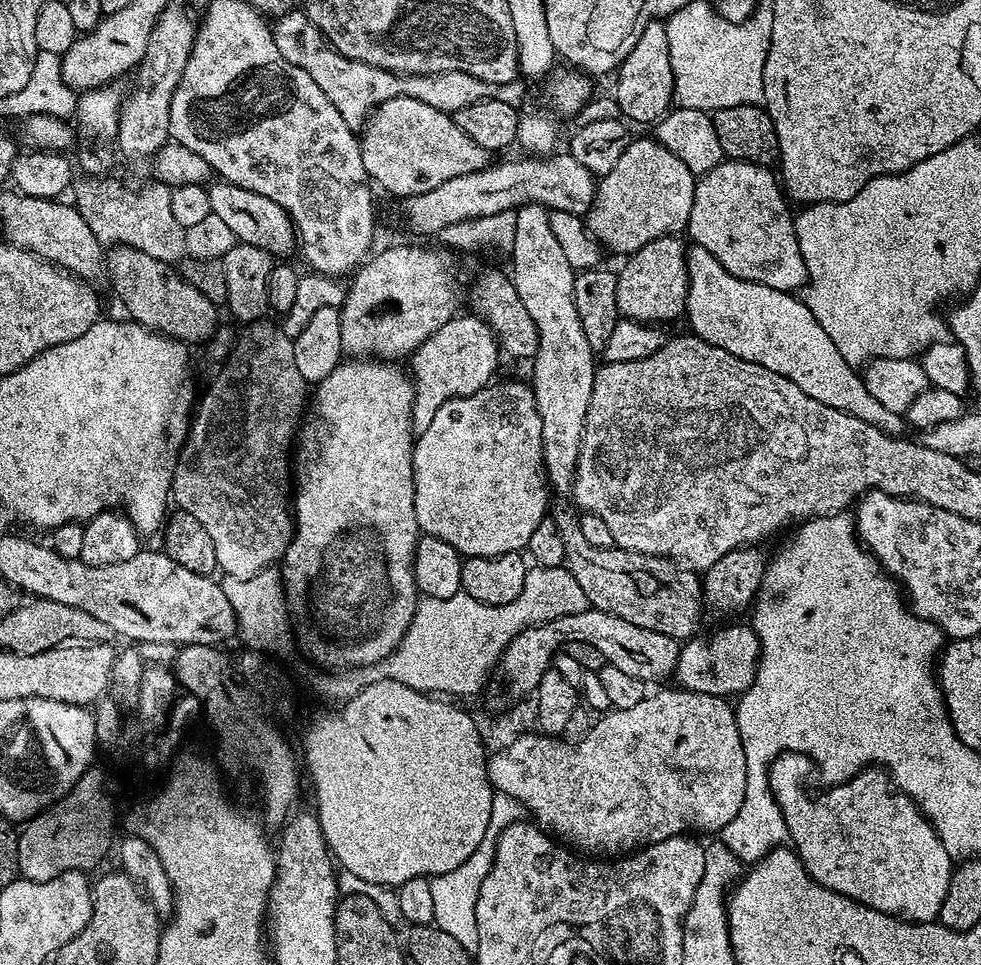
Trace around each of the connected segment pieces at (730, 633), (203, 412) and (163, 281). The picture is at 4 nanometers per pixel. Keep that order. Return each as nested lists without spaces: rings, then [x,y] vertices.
[[[728,626],[712,638],[695,637],[685,641],[679,652],[679,662],[673,679],[679,689],[688,692],[714,694],[732,698],[748,689],[756,677],[757,662],[760,660],[760,643],[756,632],[749,626]]]
[[[252,322],[248,328],[233,343],[230,355],[224,361],[222,367],[211,377],[212,385],[208,388],[208,393],[204,397],[199,397],[194,408],[194,415],[190,420],[188,437],[184,440],[184,449],[180,452],[180,457],[174,470],[172,479],[171,499],[179,511],[186,514],[194,514],[198,522],[202,522],[202,527],[208,531],[210,538],[214,542],[214,554],[216,555],[217,569],[224,576],[233,576],[239,580],[254,578],[263,568],[271,568],[283,557],[284,550],[288,546],[290,539],[290,453],[294,448],[294,437],[298,432],[298,425],[305,415],[304,391],[306,385],[302,374],[298,374],[298,366],[294,362],[294,346],[292,340],[279,327],[265,322]]]
[[[118,244],[107,249],[104,266],[106,280],[112,283],[117,298],[124,303],[125,310],[132,315],[129,317],[135,323],[188,346],[212,339],[218,327],[217,305],[212,304],[200,290],[194,290],[194,286],[183,280],[173,265],[150,258],[150,254],[142,254],[142,250]]]

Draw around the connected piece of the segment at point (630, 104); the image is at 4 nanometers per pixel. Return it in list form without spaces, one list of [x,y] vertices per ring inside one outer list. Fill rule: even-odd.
[[[653,22],[646,26],[646,30],[642,30],[642,38],[638,38],[634,50],[630,50],[630,54],[622,61],[614,79],[614,97],[625,121],[633,125],[636,123],[652,126],[668,115],[674,104],[676,83],[670,66],[670,50],[663,23]]]

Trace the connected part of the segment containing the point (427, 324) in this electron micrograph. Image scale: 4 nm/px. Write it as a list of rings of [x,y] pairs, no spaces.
[[[396,244],[393,248],[384,248],[380,253],[369,255],[364,263],[360,265],[351,277],[352,285],[349,283],[346,288],[344,304],[340,307],[340,321],[342,322],[342,353],[348,358],[371,358],[374,360],[382,360],[385,362],[400,362],[400,359],[411,357],[418,346],[422,346],[422,342],[426,342],[426,338],[430,338],[430,334],[434,334],[434,330],[442,330],[442,326],[446,326],[446,322],[453,320],[461,311],[460,303],[466,300],[466,284],[463,284],[464,272],[460,269],[460,264],[456,261],[457,253],[452,250],[441,250],[439,247],[419,248],[416,244]]]

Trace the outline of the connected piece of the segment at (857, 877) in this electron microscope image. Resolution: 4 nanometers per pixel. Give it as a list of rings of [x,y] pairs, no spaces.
[[[783,752],[769,769],[769,784],[774,798],[782,810],[782,818],[788,827],[788,840],[791,847],[794,849],[796,855],[800,857],[800,861],[804,863],[804,868],[812,876],[812,879],[818,881],[822,886],[834,890],[838,894],[862,902],[879,912],[898,916],[901,920],[910,920],[917,924],[933,923],[939,917],[942,910],[942,902],[946,902],[946,892],[950,890],[950,882],[952,881],[954,871],[954,858],[946,850],[946,846],[942,846],[938,834],[932,829],[932,824],[928,821],[928,817],[921,812],[919,804],[904,792],[899,791],[896,785],[892,783],[888,773],[876,766],[864,769],[863,772],[860,772],[854,778],[850,778],[844,784],[834,784],[825,787],[823,789],[825,792],[818,793],[812,800],[811,794],[803,788],[804,779],[808,776],[808,768],[810,769],[810,761],[802,753]]]

